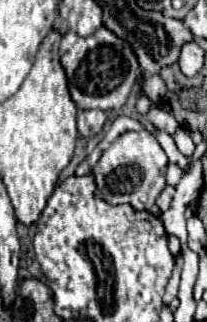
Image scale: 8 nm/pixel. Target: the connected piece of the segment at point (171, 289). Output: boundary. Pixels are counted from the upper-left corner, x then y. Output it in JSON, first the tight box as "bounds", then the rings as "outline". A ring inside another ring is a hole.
{"bounds":[164,253,182,303],"outline":[[[182,253],[176,255],[176,265],[174,265],[174,271],[172,271],[172,277],[166,285],[166,295],[164,295],[164,303],[170,303],[176,293],[178,293],[178,281],[180,281],[180,269],[182,269]]]}

